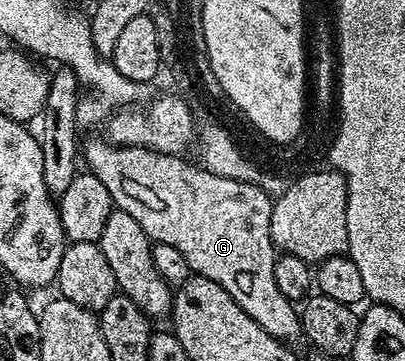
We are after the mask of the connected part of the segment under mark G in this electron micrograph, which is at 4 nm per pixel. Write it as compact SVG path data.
M99 137L92 138L87 145L85 142L85 168L94 173L104 187L108 187L108 195L115 206L128 211L128 215L132 215L132 219L144 227L151 242L168 243L178 248L184 259L188 259L191 274L220 283L220 287L224 287L224 291L236 299L240 311L256 319L256 323L260 323L260 327L264 327L264 331L268 331L268 335L276 340L294 343L297 337L303 336L299 310L280 292L280 287L276 287L276 250L270 238L274 201L269 192L252 182L210 174L201 164L194 162L193 165L185 161L187 158L182 155L160 153L157 149L146 149L142 145L115 145Z

